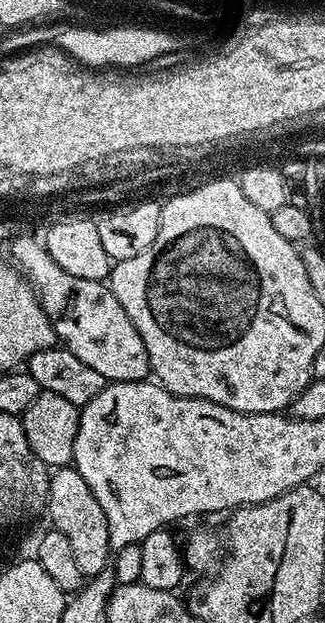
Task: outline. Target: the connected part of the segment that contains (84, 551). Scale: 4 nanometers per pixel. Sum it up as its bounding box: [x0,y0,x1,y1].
[48,466,111,578]

